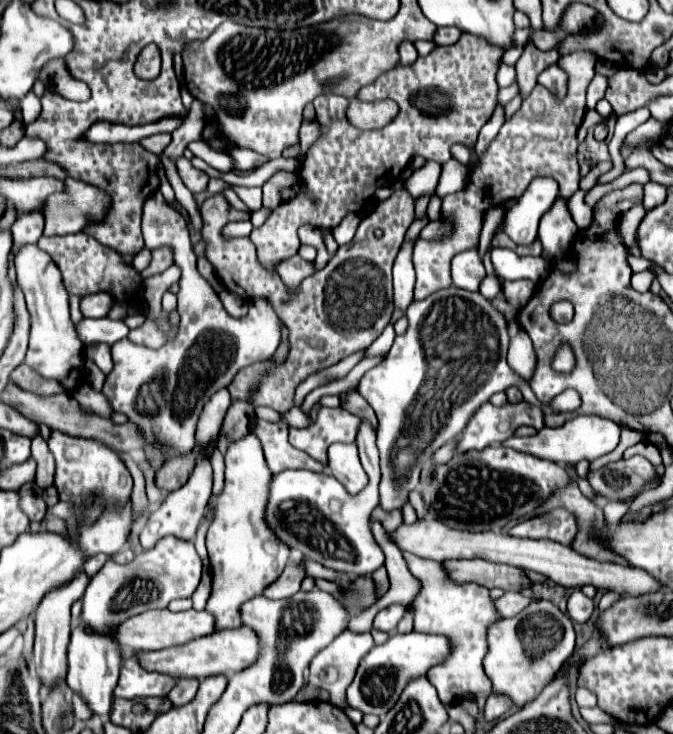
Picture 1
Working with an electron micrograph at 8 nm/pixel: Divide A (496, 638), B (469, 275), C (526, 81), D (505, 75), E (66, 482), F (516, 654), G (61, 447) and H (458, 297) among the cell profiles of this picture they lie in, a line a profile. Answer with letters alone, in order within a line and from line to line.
A F
B
C
D
E G
H

